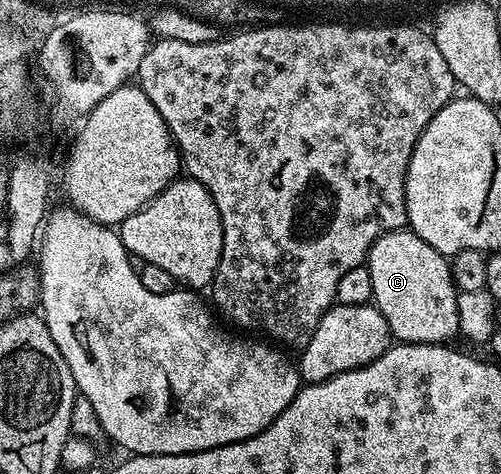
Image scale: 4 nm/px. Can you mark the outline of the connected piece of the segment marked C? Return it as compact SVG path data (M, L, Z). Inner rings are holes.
M406 227L392 229L375 239L369 248L367 264L371 271L371 291L373 292L372 304L387 319L390 334L398 342L407 345L440 345L452 342L452 337L458 336L457 328L457 295L458 288L453 284L453 270L451 261L446 254L435 251L431 243L423 243L419 235Z

